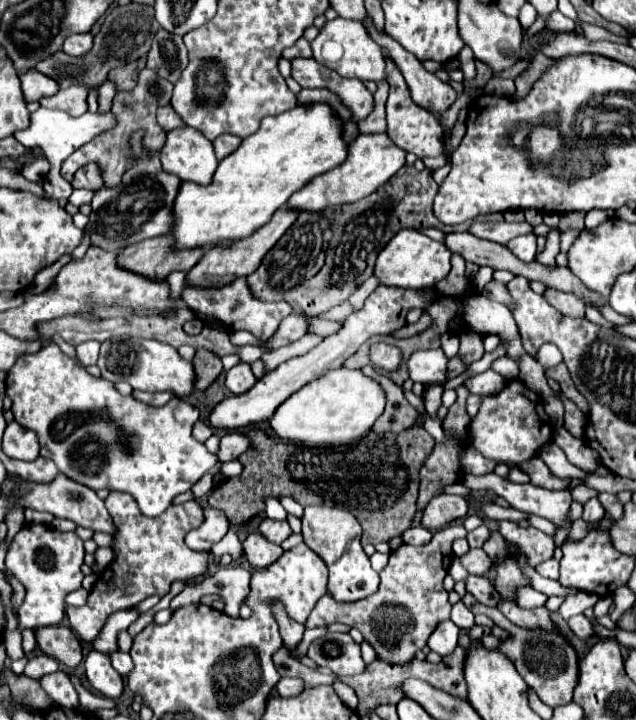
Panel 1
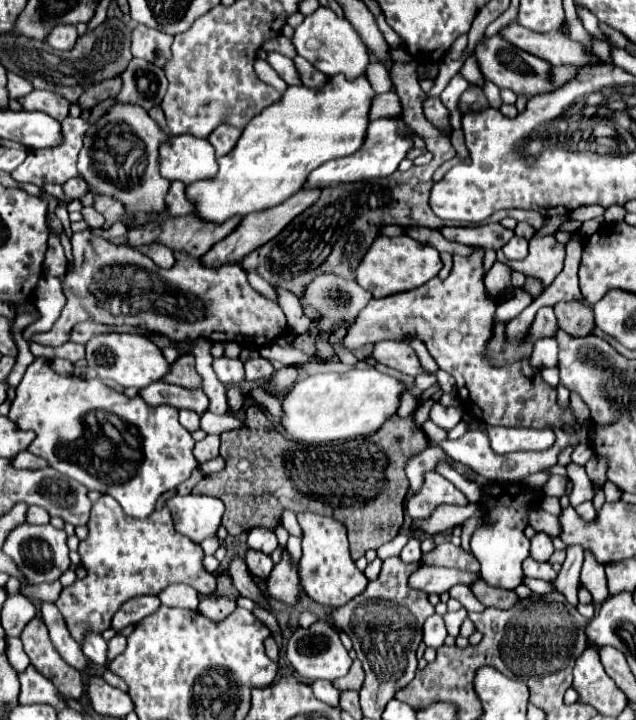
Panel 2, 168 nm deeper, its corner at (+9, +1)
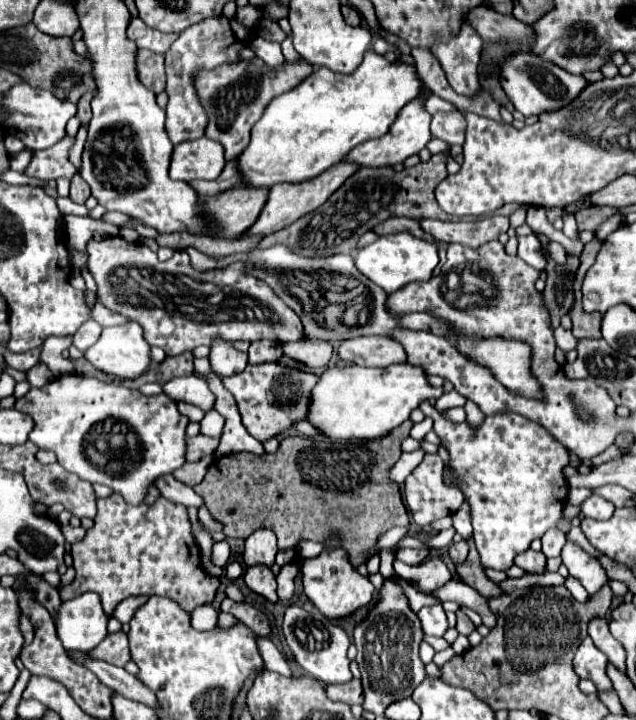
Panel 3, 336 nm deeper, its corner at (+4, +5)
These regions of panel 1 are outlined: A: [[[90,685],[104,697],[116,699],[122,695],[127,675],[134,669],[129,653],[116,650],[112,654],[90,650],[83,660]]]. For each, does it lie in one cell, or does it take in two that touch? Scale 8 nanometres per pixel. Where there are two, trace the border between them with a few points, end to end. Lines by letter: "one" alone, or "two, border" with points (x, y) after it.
A: two, border (111, 654), (111, 666), (125, 679)

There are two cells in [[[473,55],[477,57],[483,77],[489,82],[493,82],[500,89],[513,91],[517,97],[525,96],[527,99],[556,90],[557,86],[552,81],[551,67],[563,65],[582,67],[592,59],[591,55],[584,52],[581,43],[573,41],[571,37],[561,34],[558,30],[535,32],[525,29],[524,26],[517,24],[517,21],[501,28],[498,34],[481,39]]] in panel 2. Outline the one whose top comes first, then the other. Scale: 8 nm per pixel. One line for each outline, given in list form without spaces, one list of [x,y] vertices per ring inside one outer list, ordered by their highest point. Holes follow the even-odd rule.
[[[515,21],[501,28],[498,36],[520,50],[534,54],[538,58],[544,58],[552,64],[552,67],[563,65],[582,67],[592,59],[591,55],[584,52],[581,43],[573,41],[571,37],[561,34],[558,30],[535,32],[525,29]]]
[[[494,34],[488,39],[481,39],[475,47],[473,55],[477,57],[483,77],[500,89],[513,91],[517,97],[525,96],[525,98],[531,99],[534,95],[547,94],[549,91],[556,90],[557,86],[551,76],[552,64],[545,61],[544,58],[538,58],[534,54],[529,54],[529,52],[509,44],[498,34]]]

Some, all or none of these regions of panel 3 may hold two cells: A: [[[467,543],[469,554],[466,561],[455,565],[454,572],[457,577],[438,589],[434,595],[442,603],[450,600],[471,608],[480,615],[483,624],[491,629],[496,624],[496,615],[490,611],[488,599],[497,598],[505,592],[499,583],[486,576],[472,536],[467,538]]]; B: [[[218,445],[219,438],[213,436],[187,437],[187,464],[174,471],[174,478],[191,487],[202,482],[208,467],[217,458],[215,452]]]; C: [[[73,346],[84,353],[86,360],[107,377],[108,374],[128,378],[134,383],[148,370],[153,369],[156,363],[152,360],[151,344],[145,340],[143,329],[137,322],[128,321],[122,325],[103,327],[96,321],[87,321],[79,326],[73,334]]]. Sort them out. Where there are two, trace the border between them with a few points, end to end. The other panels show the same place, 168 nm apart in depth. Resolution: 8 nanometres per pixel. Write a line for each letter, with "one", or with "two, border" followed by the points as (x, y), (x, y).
A: two, border (456, 578), (473, 587), (487, 599)
B: two, border (214, 454), (211, 453), (195, 461), (187, 462)
C: two, border (103, 327), (99, 337), (84, 353)

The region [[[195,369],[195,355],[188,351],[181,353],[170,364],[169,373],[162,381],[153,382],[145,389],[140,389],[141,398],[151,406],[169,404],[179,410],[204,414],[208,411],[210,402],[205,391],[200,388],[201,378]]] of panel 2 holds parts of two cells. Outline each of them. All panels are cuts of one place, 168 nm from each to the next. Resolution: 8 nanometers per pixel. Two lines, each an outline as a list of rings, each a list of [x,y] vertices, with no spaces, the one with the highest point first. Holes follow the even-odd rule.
[[[185,351],[170,364],[169,373],[163,377],[162,382],[191,389],[200,388],[201,378],[195,369],[195,355]]]
[[[162,381],[153,382],[145,389],[140,389],[140,395],[151,406],[169,404],[179,410],[192,410],[200,415],[208,411],[210,404],[208,396],[201,388],[185,388]]]

